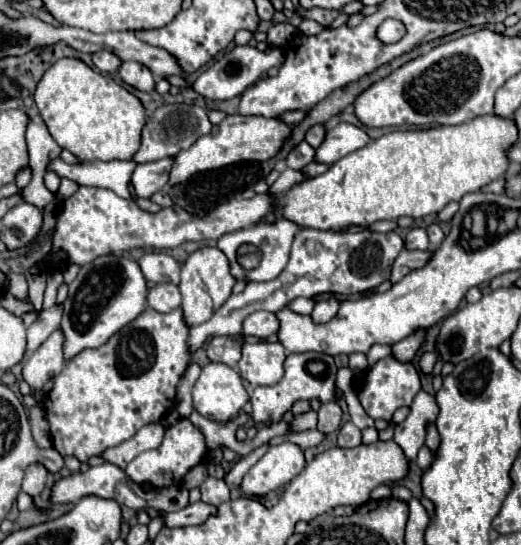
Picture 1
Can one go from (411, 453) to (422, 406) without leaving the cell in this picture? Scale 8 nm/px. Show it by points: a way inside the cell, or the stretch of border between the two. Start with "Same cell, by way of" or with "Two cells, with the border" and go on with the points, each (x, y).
Same cell, by way of (410, 435)

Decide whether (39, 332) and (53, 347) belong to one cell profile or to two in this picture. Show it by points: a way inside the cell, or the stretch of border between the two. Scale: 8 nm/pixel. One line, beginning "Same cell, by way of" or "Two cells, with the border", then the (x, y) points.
Two cells, with the border (27, 354), (37, 350), (55, 330), (60, 329)

